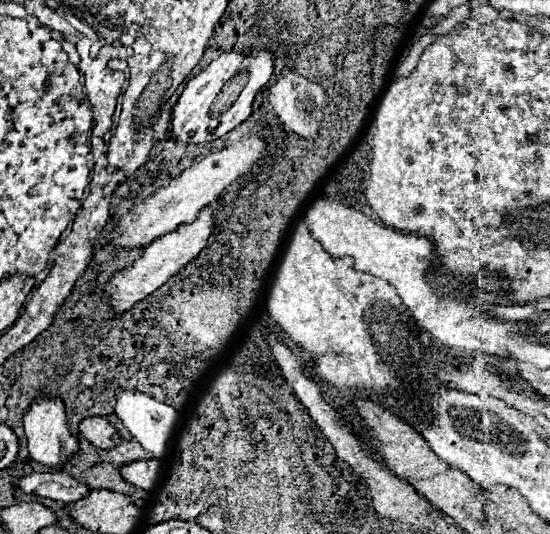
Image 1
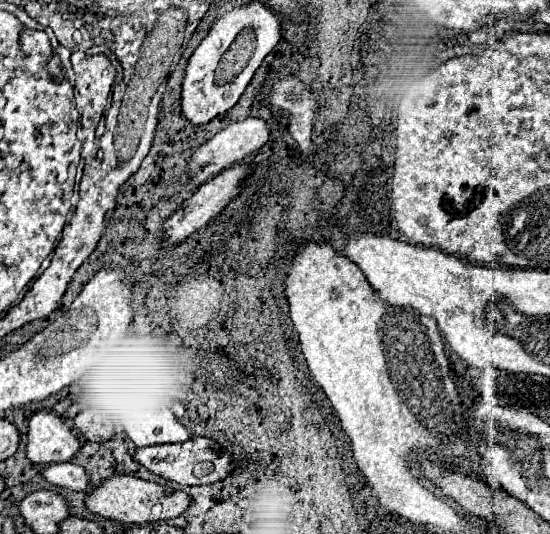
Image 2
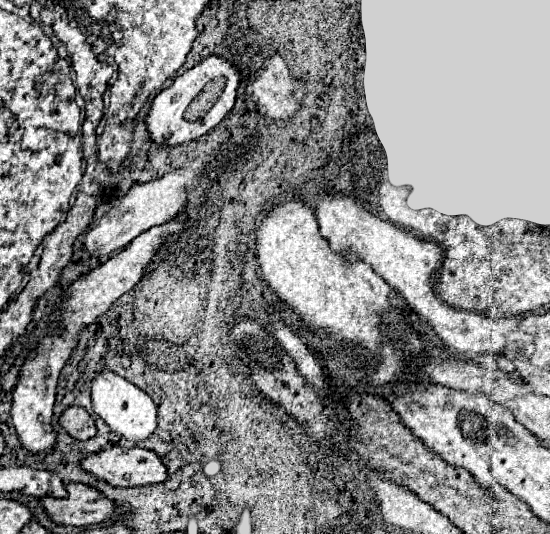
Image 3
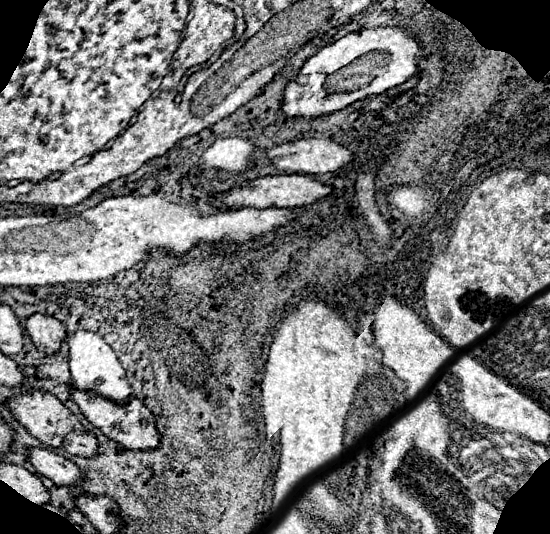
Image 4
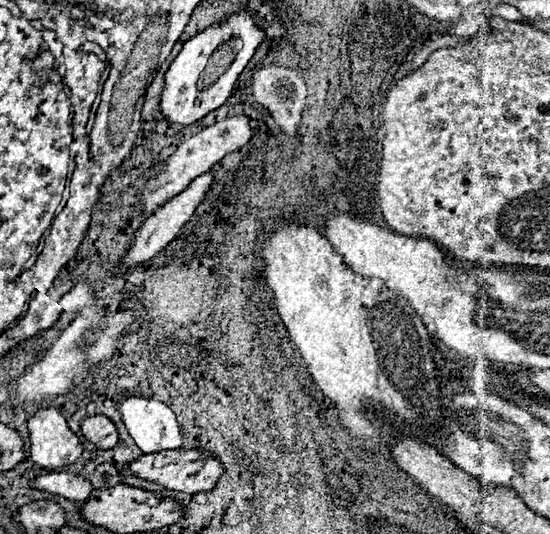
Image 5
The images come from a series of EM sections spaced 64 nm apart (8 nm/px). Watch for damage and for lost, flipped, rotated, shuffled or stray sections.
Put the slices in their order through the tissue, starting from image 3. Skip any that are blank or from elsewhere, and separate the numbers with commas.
3, 1, 5, 2, 4

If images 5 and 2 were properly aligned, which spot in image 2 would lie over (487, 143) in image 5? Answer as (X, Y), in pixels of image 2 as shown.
(496, 150)

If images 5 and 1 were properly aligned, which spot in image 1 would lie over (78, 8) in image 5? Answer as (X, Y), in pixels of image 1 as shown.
(98, 21)

